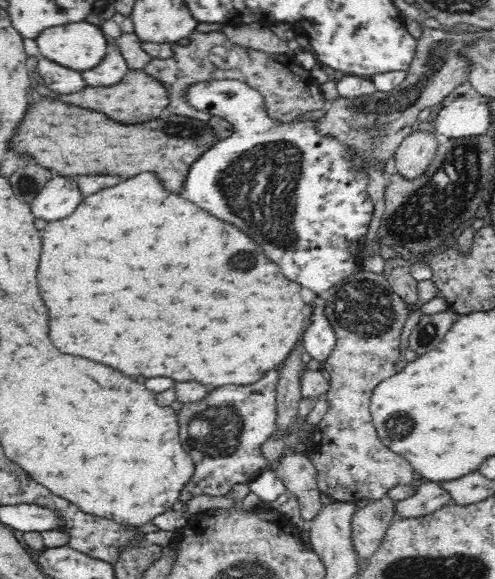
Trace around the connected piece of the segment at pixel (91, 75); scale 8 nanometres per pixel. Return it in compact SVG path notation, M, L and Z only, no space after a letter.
M114 43L114 49L106 54L106 59L101 61L97 67L98 69L88 69L82 72L86 77L86 83L92 87L112 87L116 83L120 83L126 73L128 73L128 64L124 61L124 56L120 52L120 46Z

